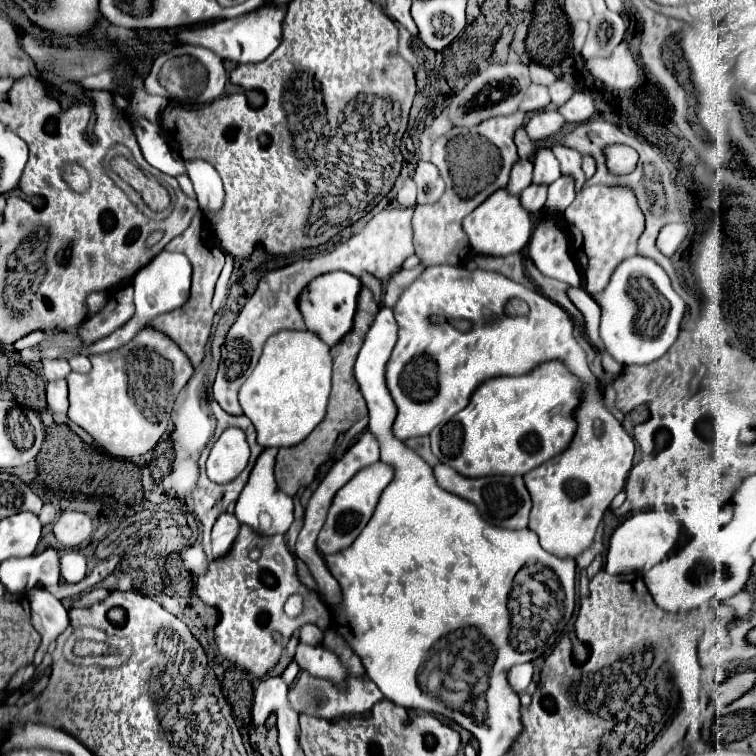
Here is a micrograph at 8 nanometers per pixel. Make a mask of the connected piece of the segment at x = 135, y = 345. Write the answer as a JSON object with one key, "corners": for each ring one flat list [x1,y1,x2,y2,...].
{"corners":[[142,329,128,345,120,347,116,353,94,355,90,357,90,361,92,361,90,373,86,375,70,373,66,377,68,401,70,401,68,419,78,427,82,427,106,453,114,457,128,459,128,457,144,455,146,451,154,449,158,439,166,433,170,411,178,391,186,385,186,381,194,371,188,357,164,333,158,333,156,329]]}

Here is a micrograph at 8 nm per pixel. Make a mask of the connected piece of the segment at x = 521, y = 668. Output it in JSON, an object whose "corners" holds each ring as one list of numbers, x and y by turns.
{"corners":[[520,663,520,665,514,665,510,671,508,671,508,683,512,683,512,689,516,693,522,693,528,683,532,681,532,663]]}

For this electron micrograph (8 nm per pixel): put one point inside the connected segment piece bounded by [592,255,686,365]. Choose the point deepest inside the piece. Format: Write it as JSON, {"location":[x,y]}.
{"location":[618,311]}

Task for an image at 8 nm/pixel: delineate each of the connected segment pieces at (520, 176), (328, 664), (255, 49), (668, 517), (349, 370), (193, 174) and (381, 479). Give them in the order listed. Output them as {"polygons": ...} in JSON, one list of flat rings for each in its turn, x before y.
{"polygons":[[[520,159,510,171,510,181,506,185,506,191,512,195,520,195,522,189,526,189,530,183,532,183,532,161]],[[300,643,296,647,294,661,300,665,300,669,308,671,310,675,328,679,328,681,332,681,336,685,344,685,344,681,348,677,348,671,340,663,340,659,332,651,324,649,322,645,312,647,312,645]],[[264,3,256,11,244,13,234,19,224,19,206,27,196,27,182,31,178,35,178,41,190,43,190,45,202,45,206,49,212,49,218,53,222,59,230,59,236,63,258,63,264,61,278,45,282,39,282,21,286,17,286,5,274,5,274,3]],[[640,511,628,517,610,537,608,553,606,553,606,565,604,571,612,575,624,573,624,569,616,569,618,563,622,567,628,565,628,555,630,555,630,571,648,571,652,569,658,561,662,561,676,545,680,535,680,521,670,513,670,511]],[[362,287,360,297,358,297,358,311,354,317,354,327,352,331,338,343,332,347,332,359,334,359,334,377,332,377,332,393,330,393,330,403,328,403,328,413,322,419,322,423,304,439,304,443,298,443,294,447,284,447,278,449,278,457,276,457,276,483,278,487,286,493,286,495,296,495,298,487,308,487,314,479,316,479,316,469,330,459,332,447,336,443,336,437,340,433,344,433,346,429,350,429,360,417,368,415,368,407,366,401,360,393,358,381,354,377,354,361,356,355,364,343,364,337,376,317,376,313,380,311,380,305,372,299,372,293]],[[202,159,186,161,186,169,188,169,188,177,194,185,200,211,204,211,204,215,218,213,224,205,224,189,222,189,222,181,220,181,216,169]],[[382,461,358,471,332,499,332,505,328,509,328,519,322,525,320,533,318,533,318,541,316,547,322,555,330,555,330,553,338,553,340,549,346,549,354,543,354,539,360,535,360,531,366,527,366,523,370,521,376,503,380,499,380,493,384,491,384,487,392,481,394,477,394,469]]]}

